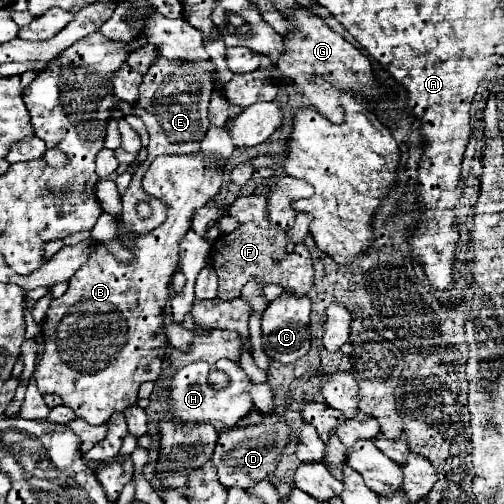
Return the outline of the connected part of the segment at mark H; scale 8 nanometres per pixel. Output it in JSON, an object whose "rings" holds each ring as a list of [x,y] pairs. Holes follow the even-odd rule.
{"rings":[[[220,359],[213,365],[204,361],[197,361],[194,364],[188,364],[186,368],[178,370],[176,376],[170,382],[170,392],[168,392],[168,412],[186,422],[186,424],[196,424],[196,422],[210,422],[214,426],[220,424],[220,428],[224,426],[236,426],[240,420],[244,420],[248,414],[252,414],[254,410],[254,402],[250,396],[250,386],[252,380],[244,374],[244,370],[238,364],[226,359]],[[211,367],[222,370],[224,374],[230,376],[230,386],[224,390],[214,390],[206,380],[208,380],[208,372]]]}

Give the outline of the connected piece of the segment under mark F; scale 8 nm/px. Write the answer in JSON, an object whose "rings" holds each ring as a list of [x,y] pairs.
{"rings":[[[258,194],[236,198],[232,202],[230,214],[238,218],[240,228],[232,234],[220,236],[212,244],[210,258],[218,274],[218,298],[222,300],[238,298],[242,286],[250,278],[260,278],[266,284],[278,284],[288,292],[296,292],[298,296],[308,294],[308,290],[314,284],[314,268],[312,268],[312,258],[308,248],[304,244],[298,244],[292,254],[286,252],[286,244],[288,244],[286,232],[268,224],[266,200],[268,200],[266,196],[258,196]]]}

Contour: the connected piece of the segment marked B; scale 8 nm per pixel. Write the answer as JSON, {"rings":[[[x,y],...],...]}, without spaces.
{"rings":[[[202,152],[186,156],[158,156],[146,172],[146,194],[162,200],[168,208],[164,224],[150,230],[148,234],[130,236],[130,230],[124,228],[118,220],[118,238],[120,242],[134,252],[134,258],[124,266],[114,254],[106,248],[104,242],[98,244],[98,252],[70,278],[70,288],[64,296],[52,300],[46,318],[42,322],[44,354],[36,364],[36,386],[40,392],[58,394],[64,400],[64,406],[72,408],[78,418],[84,418],[88,424],[104,424],[114,412],[124,412],[136,404],[136,392],[142,382],[158,380],[162,374],[162,356],[166,356],[168,340],[162,336],[162,312],[168,302],[168,286],[172,274],[178,266],[180,242],[192,226],[192,216],[198,208],[214,200],[222,186],[226,164],[220,164],[216,158],[204,160]]]}

